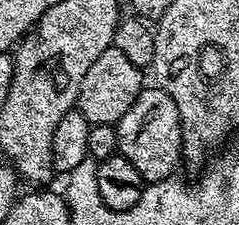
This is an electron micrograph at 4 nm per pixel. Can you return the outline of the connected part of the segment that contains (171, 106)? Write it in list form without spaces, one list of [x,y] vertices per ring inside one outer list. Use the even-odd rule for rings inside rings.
[[[158,85],[144,86],[143,92],[133,101],[129,113],[121,117],[115,127],[118,154],[123,155],[141,173],[144,184],[156,183],[162,179],[170,179],[176,174],[175,166],[180,166],[183,157],[183,126],[177,113],[177,105],[169,93],[165,93]]]

